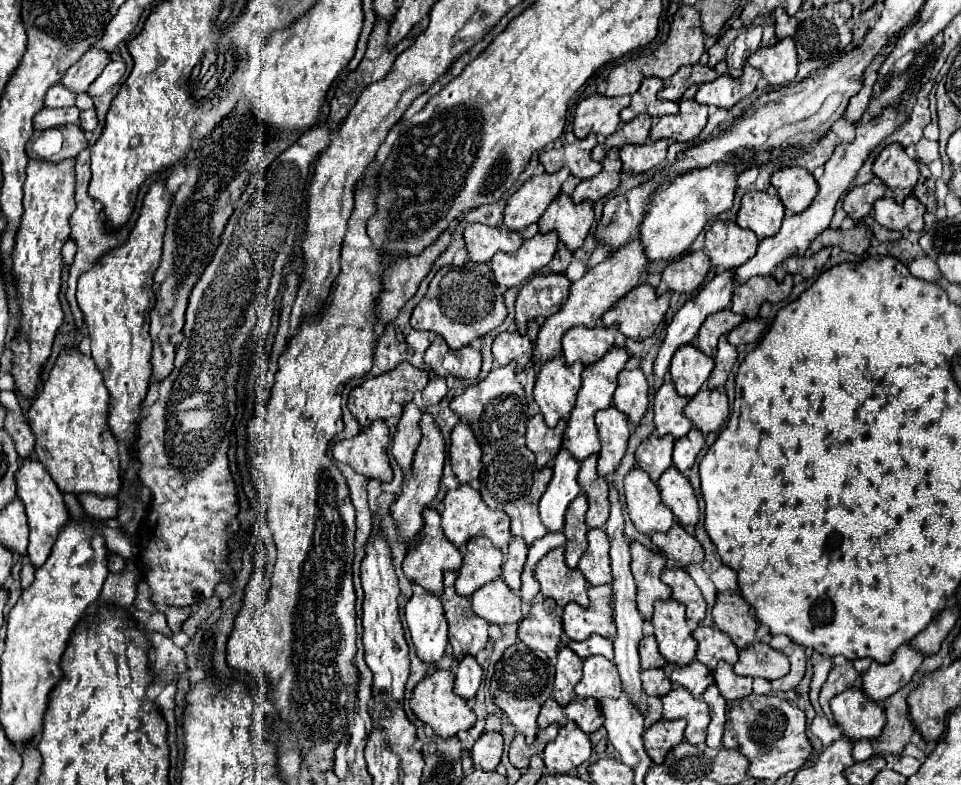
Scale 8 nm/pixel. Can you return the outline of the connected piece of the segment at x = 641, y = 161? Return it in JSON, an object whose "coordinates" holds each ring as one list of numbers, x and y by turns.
{"coordinates":[[658,140,652,144,626,144,620,148,620,160,622,160,622,170,628,174,642,174,652,168,656,168,668,152,668,142]]}

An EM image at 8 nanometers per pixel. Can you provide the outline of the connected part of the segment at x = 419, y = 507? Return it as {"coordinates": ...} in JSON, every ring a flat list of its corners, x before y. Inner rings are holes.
{"coordinates":[[422,412,422,418,420,418,420,428,422,428,422,444,420,448,416,450,416,456,414,456,414,466,412,466,412,472,406,474,408,476,408,482,406,486,402,488,400,496,396,498,394,506,392,506,392,516,400,528,400,536,404,540,412,540,412,536,420,530,420,526,424,524,422,522,422,512,424,508,428,508,432,504,432,500,436,498,438,494,438,488,440,488,440,478,442,478,442,470,444,470,444,462,446,462,446,442,444,442,444,436,442,436,442,430,440,426,436,424,436,418,430,414,430,412]]}

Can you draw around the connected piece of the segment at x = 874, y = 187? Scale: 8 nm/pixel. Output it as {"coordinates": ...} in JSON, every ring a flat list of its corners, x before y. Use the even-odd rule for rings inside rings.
{"coordinates":[[868,182,864,186,856,186,846,194,844,210,852,220,862,220,864,216,868,216,872,212,874,202,878,198,884,198,884,194,886,194,886,186,884,184]]}

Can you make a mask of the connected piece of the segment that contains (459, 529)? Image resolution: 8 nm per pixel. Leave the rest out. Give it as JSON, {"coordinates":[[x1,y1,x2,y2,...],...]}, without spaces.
{"coordinates":[[460,484,456,490,448,490,446,498,444,498,444,512,442,512,442,528,446,538,456,544,458,548,462,548,468,540,476,538,476,536,484,536,490,538,492,544,498,550,506,550,508,544,512,542,512,534,510,534,510,518,504,512,498,510,490,510,480,492,474,490,470,484]]}

